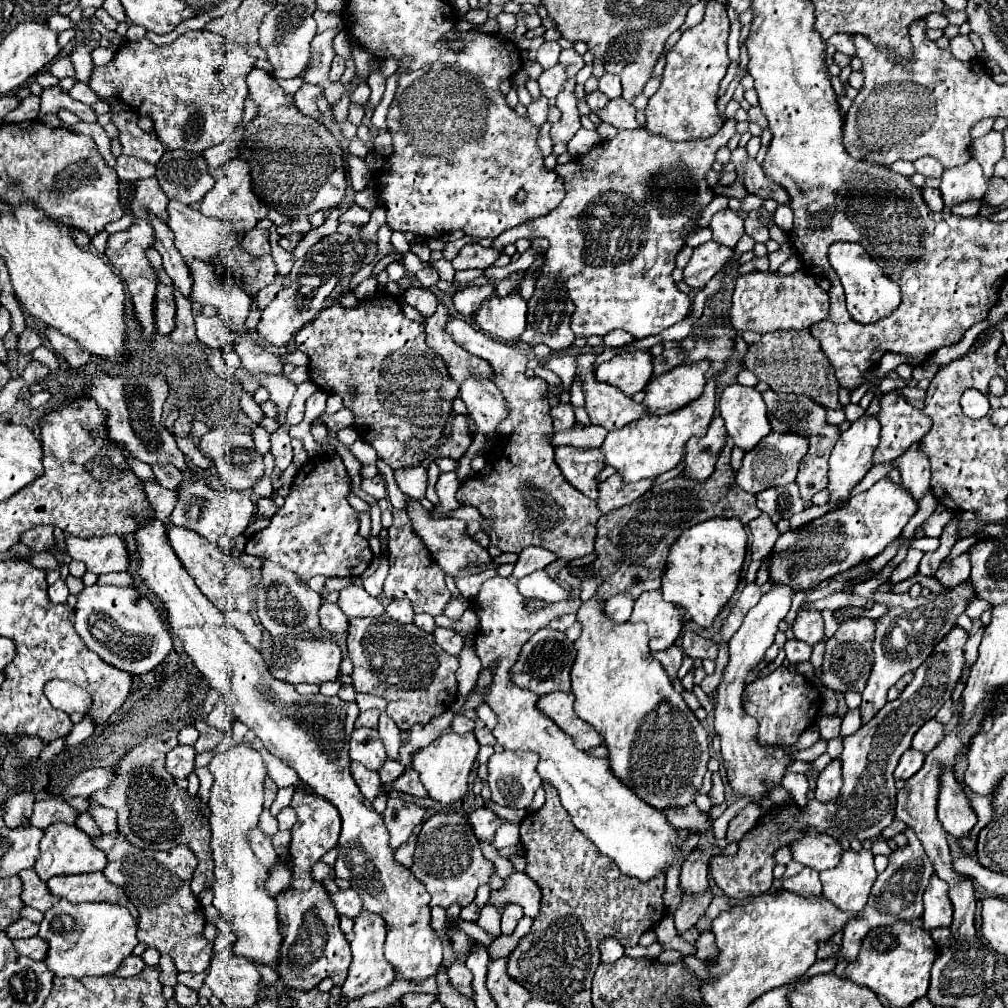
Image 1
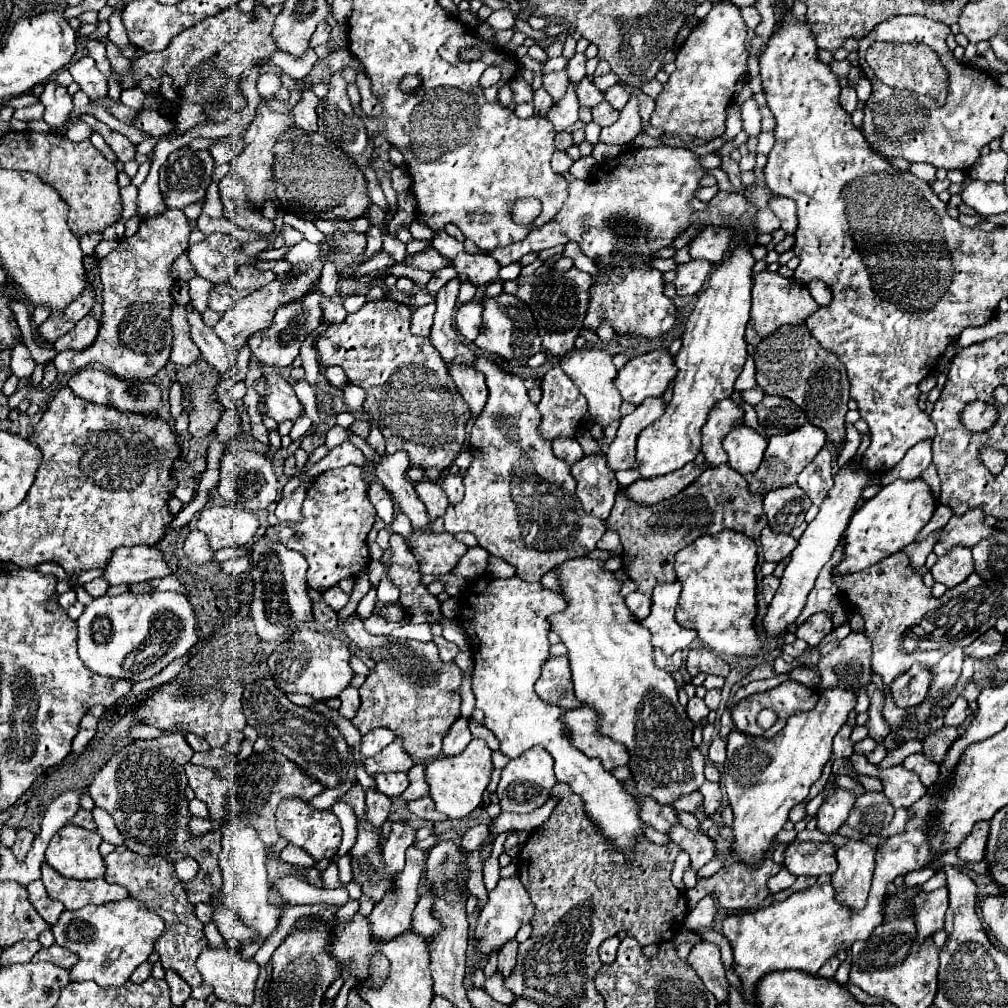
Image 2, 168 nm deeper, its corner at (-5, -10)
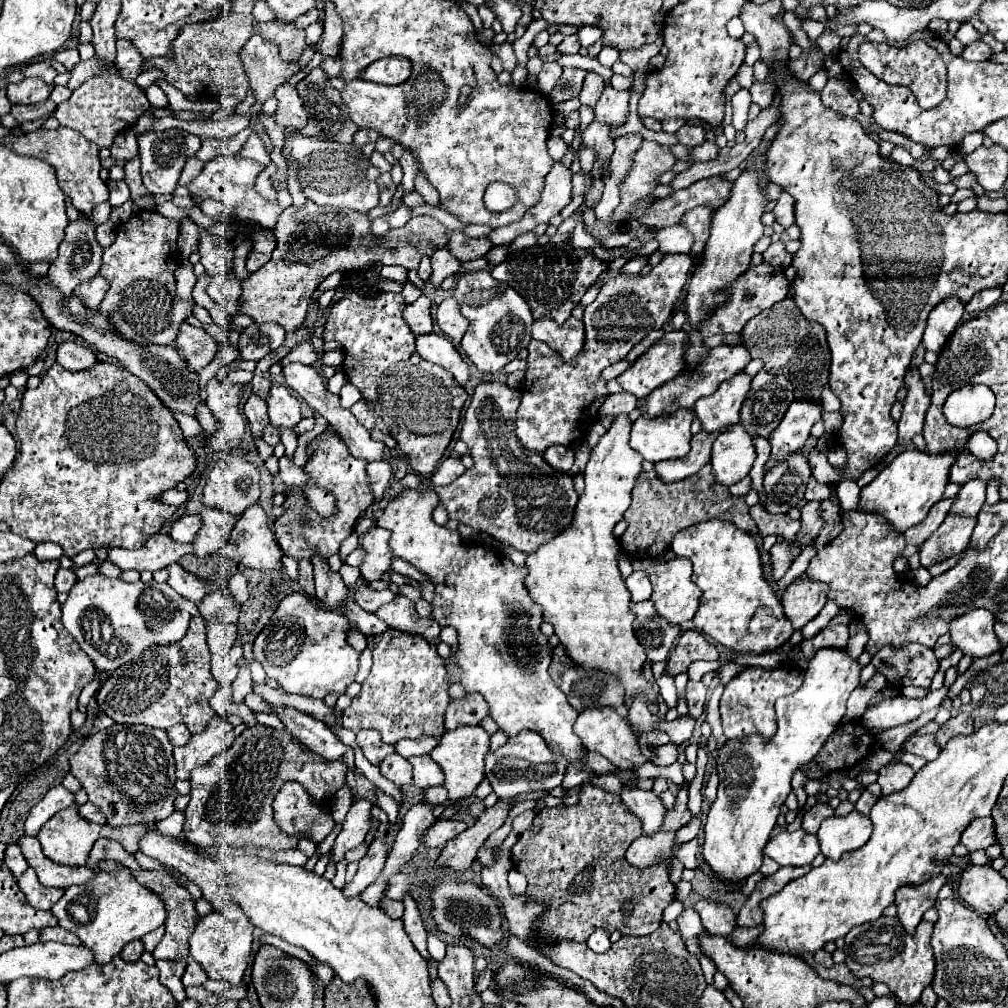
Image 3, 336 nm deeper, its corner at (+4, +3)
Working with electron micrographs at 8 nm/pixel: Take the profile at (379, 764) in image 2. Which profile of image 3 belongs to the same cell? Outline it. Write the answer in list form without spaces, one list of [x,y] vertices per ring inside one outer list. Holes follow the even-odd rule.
[[[270,704],[272,714],[276,714],[284,728],[304,746],[308,746],[312,752],[324,756],[326,760],[342,760],[348,768],[354,768],[354,750],[346,744],[342,744],[332,730],[312,718],[310,714],[296,710],[296,708],[286,708],[286,706],[272,706]]]

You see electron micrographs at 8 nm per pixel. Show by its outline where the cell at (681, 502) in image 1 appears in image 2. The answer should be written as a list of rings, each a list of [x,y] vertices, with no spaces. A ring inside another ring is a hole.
[[[715,467],[703,471],[703,475],[699,475],[695,483],[683,489],[683,493],[657,505],[637,505],[625,499],[625,493],[621,495],[619,491],[605,525],[621,537],[621,545],[625,549],[621,561],[629,579],[637,583],[639,593],[651,595],[659,583],[675,583],[675,553],[693,543],[697,537],[733,529],[745,533],[753,541],[759,541],[761,529],[767,525],[761,505],[763,495],[751,493],[743,475],[739,475],[733,467]]]

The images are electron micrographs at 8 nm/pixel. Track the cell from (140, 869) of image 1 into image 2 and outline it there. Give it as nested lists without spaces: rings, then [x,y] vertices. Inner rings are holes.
[[[119,845],[113,853],[105,857],[107,883],[123,885],[133,899],[143,903],[149,911],[159,915],[165,921],[165,933],[155,941],[155,951],[165,969],[177,971],[191,987],[201,983],[201,975],[195,967],[195,961],[203,949],[209,947],[203,935],[203,923],[195,917],[195,907],[187,899],[183,881],[175,873],[175,863],[163,857],[141,857],[129,851],[125,845]]]

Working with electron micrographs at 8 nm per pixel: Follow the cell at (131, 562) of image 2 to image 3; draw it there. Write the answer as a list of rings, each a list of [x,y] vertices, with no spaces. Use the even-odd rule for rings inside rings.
[[[154,534],[146,546],[138,550],[114,548],[108,552],[108,560],[118,564],[122,570],[162,570],[174,562],[178,562],[184,554],[192,553],[192,544],[178,544],[166,534]]]

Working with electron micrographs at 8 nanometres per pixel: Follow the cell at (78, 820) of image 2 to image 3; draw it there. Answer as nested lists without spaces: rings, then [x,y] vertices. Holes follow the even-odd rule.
[[[86,802],[84,806],[78,806],[80,810],[80,816],[84,820],[90,820],[90,822],[96,822],[96,824],[106,824],[106,816],[98,810],[98,806],[94,806],[92,802]]]

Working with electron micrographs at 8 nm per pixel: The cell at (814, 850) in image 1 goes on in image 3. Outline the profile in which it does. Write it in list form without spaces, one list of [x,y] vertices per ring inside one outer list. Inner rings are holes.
[[[782,830],[768,840],[764,854],[776,860],[780,866],[804,866],[820,854],[820,846],[816,836],[806,834],[804,830]]]

